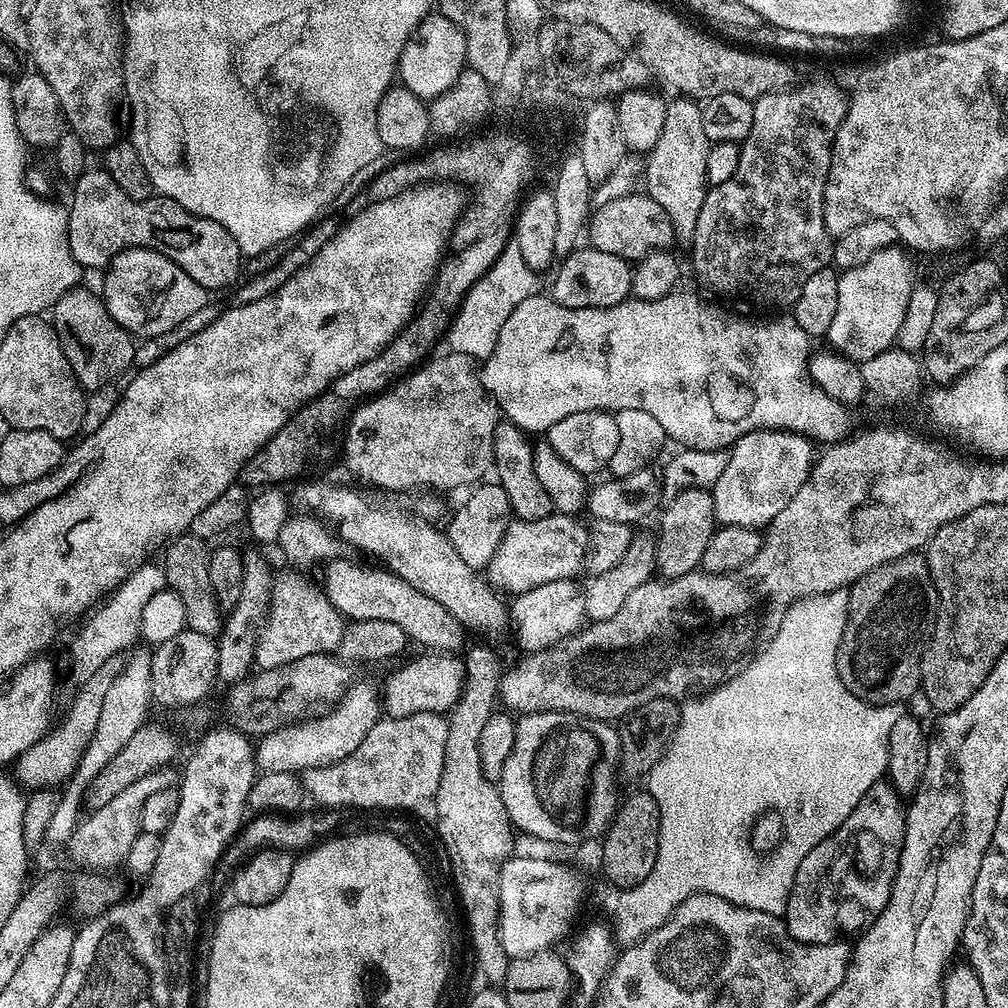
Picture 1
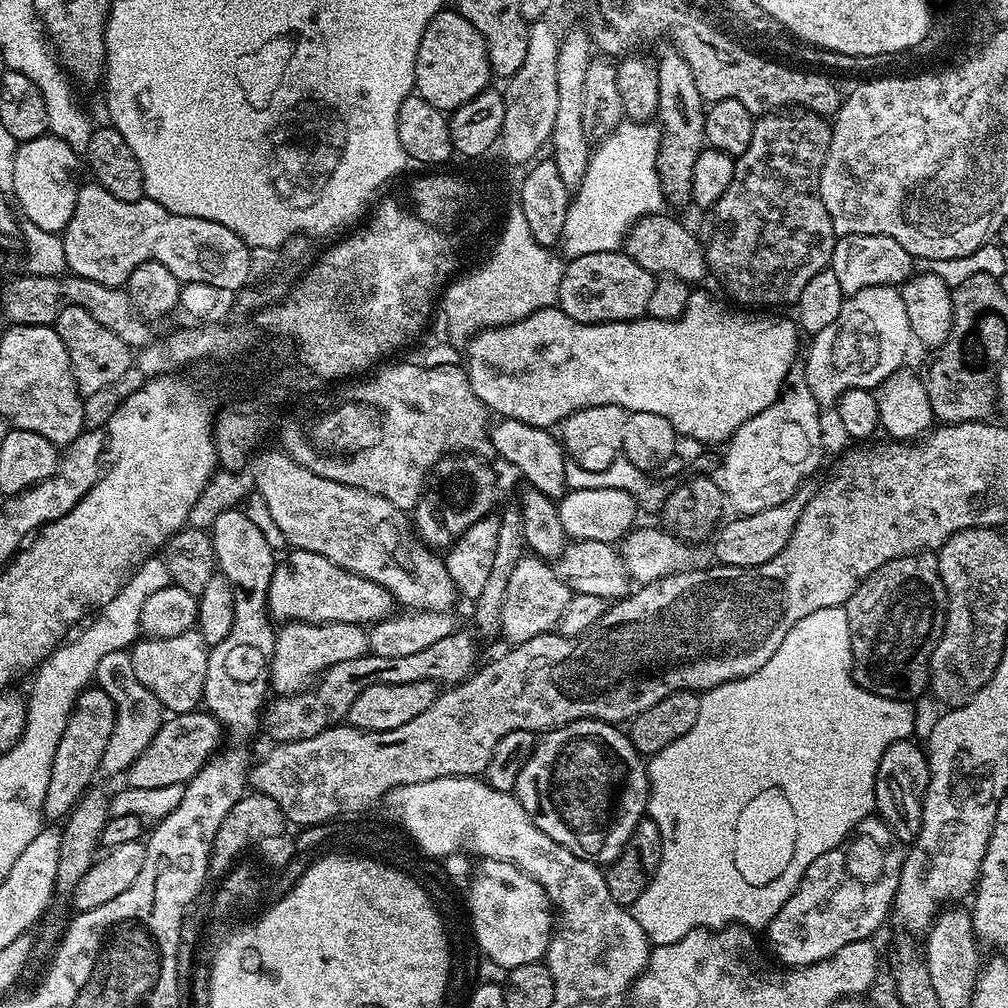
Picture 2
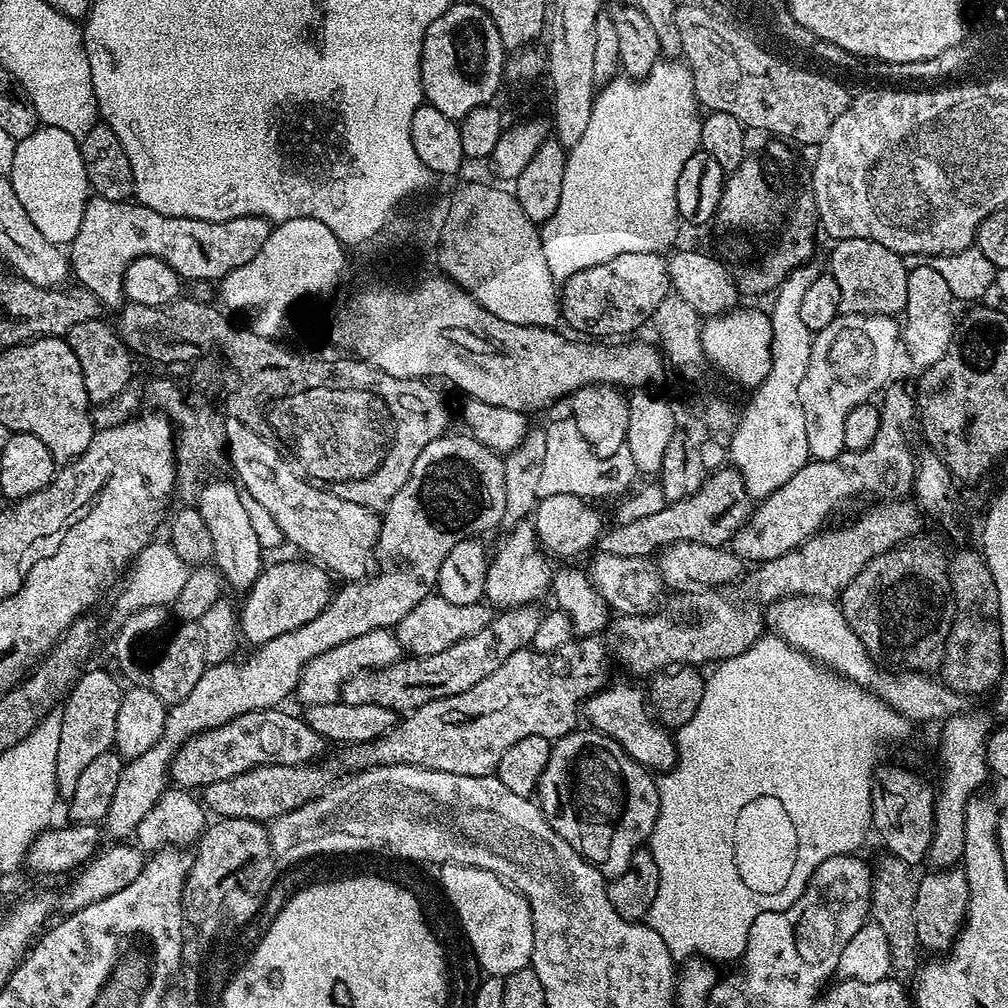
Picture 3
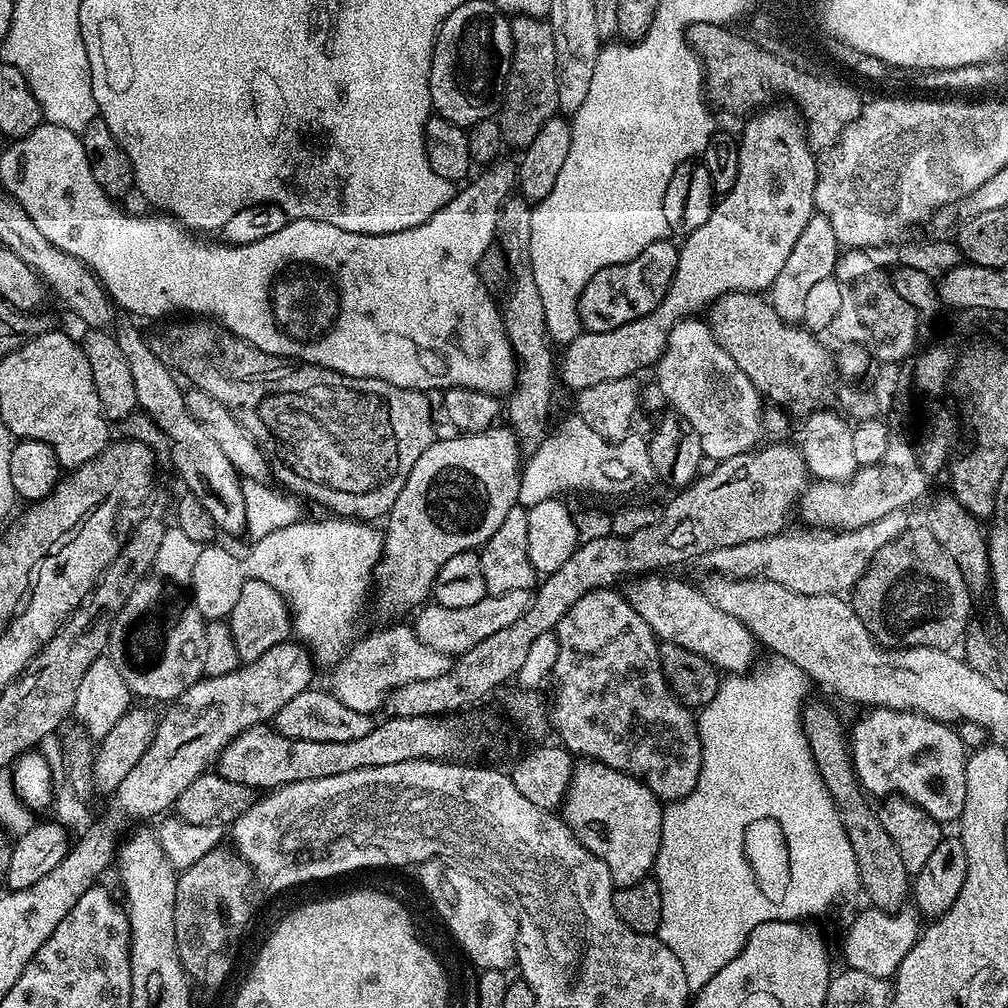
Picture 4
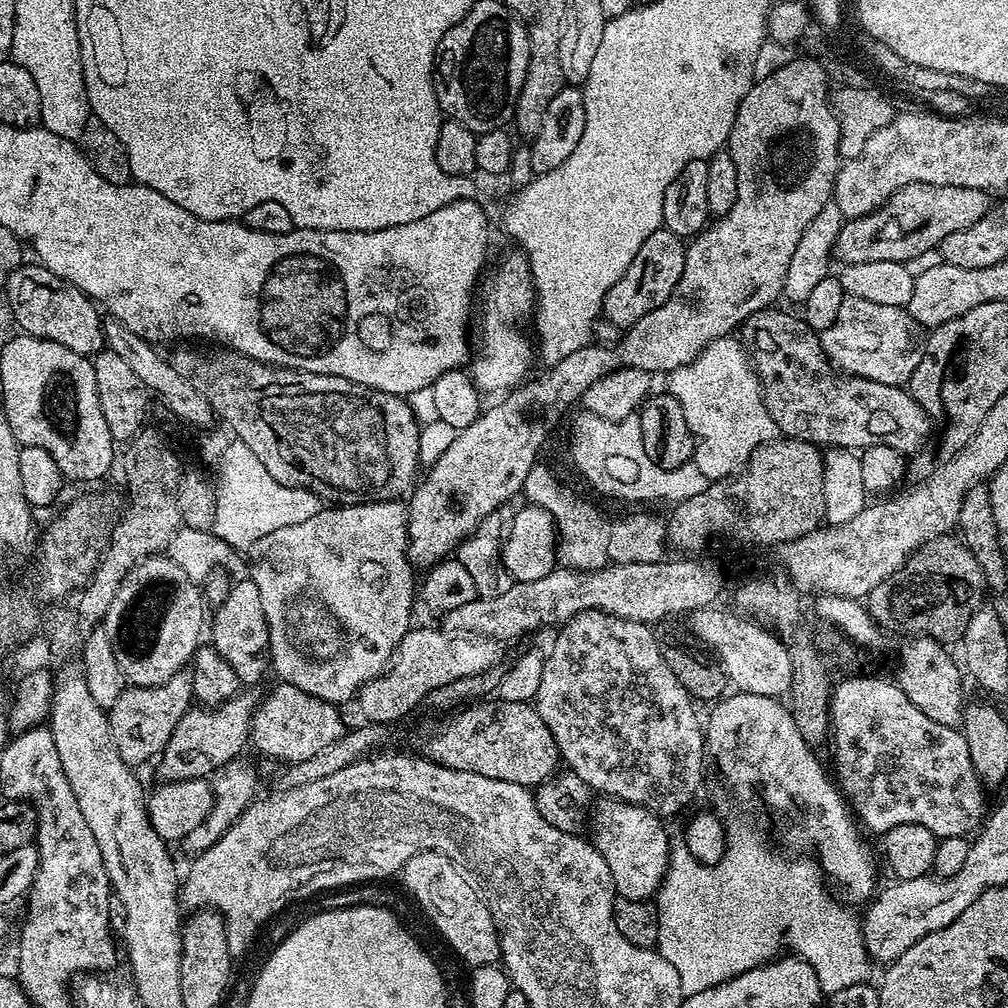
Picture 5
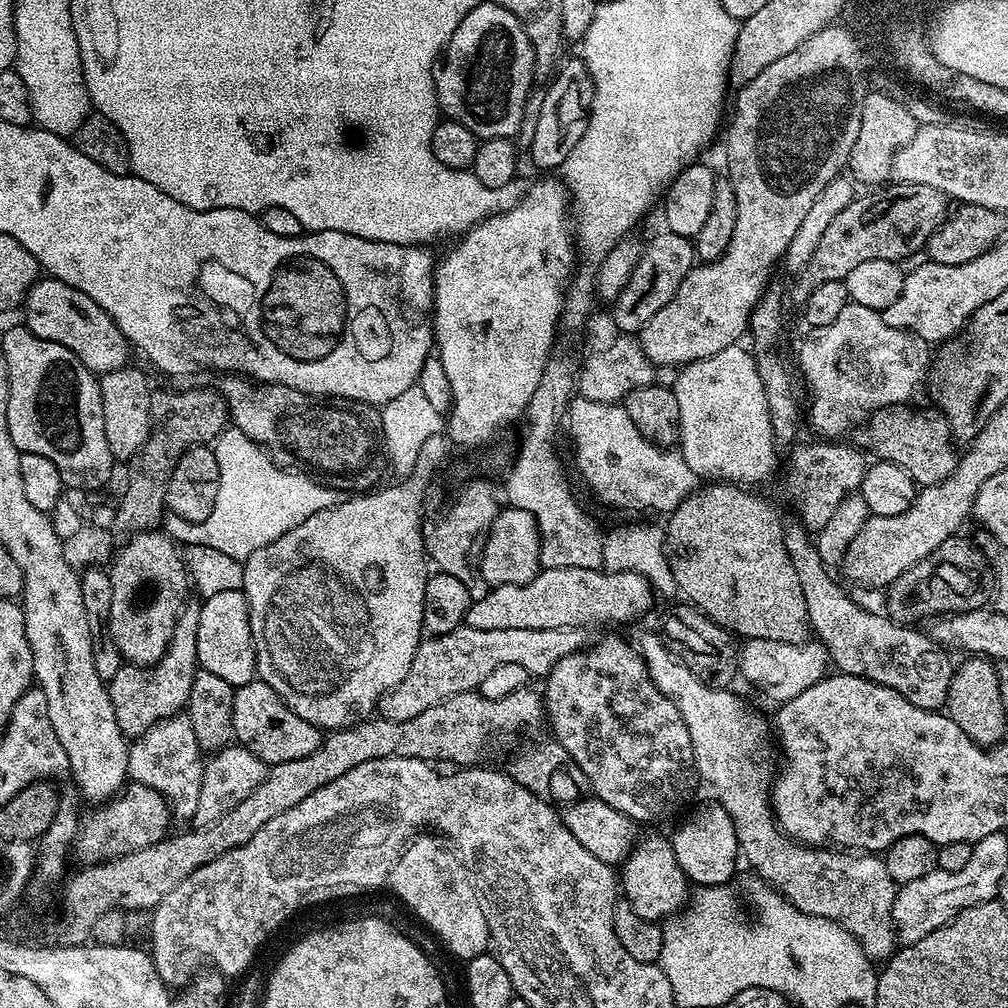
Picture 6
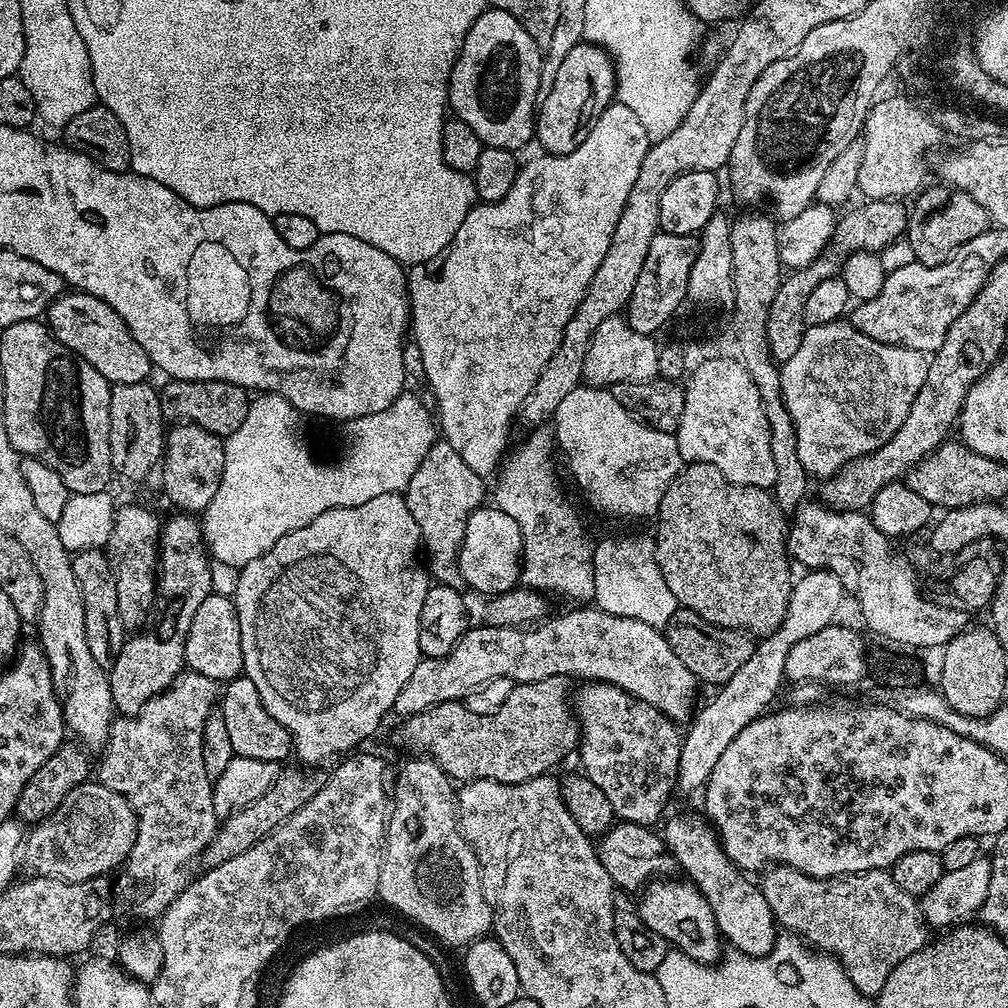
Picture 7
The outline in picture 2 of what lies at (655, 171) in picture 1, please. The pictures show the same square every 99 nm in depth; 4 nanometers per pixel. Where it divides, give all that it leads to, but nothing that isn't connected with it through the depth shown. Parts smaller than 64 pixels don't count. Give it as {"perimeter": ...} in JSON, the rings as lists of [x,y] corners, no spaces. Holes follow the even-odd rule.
{"perimeter":[[[667,46],[660,52],[658,70],[658,127],[662,133],[656,169],[667,203],[688,204],[692,199],[694,162],[698,162],[704,143],[704,113],[706,102],[694,86],[693,75],[676,47]]]}

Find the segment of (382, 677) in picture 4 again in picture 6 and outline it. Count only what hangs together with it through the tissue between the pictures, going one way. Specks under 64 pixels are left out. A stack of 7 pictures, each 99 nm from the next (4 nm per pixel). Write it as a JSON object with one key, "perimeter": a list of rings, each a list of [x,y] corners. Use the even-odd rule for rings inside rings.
{"perimeter":[[[461,626],[450,634],[421,639],[414,654],[414,662],[410,662],[410,674],[406,674],[406,678],[402,678],[402,682],[398,682],[394,690],[390,690],[380,699],[379,719],[406,722],[406,718],[414,718],[422,714],[422,710],[430,710],[430,706],[454,694],[479,689],[482,678],[486,678],[490,670],[503,666],[506,662],[518,662],[529,677],[547,677],[548,671],[558,662],[562,662],[566,654],[579,652],[585,647],[586,640],[582,633],[580,628],[474,630]]]}

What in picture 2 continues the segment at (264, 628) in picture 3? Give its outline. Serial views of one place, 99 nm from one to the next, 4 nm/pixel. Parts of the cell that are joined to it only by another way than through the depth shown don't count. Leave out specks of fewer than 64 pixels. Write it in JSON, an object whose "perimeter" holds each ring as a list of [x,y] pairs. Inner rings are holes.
{"perimeter":[[[301,548],[289,551],[289,556],[277,563],[274,578],[270,578],[268,615],[276,622],[298,624],[359,624],[371,626],[393,615],[394,601],[388,591],[370,578],[362,578],[350,570],[342,570],[330,558]]]}

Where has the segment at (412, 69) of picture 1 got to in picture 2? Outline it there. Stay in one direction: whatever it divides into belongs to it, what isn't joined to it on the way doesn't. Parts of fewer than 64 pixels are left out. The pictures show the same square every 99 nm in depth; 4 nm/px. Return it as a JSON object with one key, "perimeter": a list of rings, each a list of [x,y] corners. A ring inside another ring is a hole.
{"perimeter":[[[439,12],[426,26],[422,42],[418,46],[415,86],[418,95],[430,102],[430,106],[434,106],[439,112],[451,114],[466,102],[470,102],[470,98],[485,91],[489,87],[488,80],[492,79],[488,47],[482,34],[478,34],[478,30],[474,30],[470,22],[466,22],[461,12]]]}

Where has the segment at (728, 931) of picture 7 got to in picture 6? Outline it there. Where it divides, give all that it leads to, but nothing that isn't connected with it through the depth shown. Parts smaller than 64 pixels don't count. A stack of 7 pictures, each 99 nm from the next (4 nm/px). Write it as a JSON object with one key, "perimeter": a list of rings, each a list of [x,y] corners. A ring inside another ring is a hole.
{"perimeter":[[[710,800],[693,808],[692,812],[677,826],[670,839],[674,856],[691,883],[699,887],[723,887],[736,870],[740,860],[737,831],[733,820],[719,801]]]}

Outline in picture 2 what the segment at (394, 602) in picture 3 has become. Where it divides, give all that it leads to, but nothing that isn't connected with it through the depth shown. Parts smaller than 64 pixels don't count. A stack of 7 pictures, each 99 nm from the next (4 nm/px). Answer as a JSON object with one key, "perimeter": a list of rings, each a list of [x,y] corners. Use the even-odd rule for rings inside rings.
{"perimeter":[[[453,454],[443,456],[428,473],[424,491],[414,509],[414,530],[429,548],[447,549],[471,524],[493,511],[496,476],[488,462],[471,454]]]}

